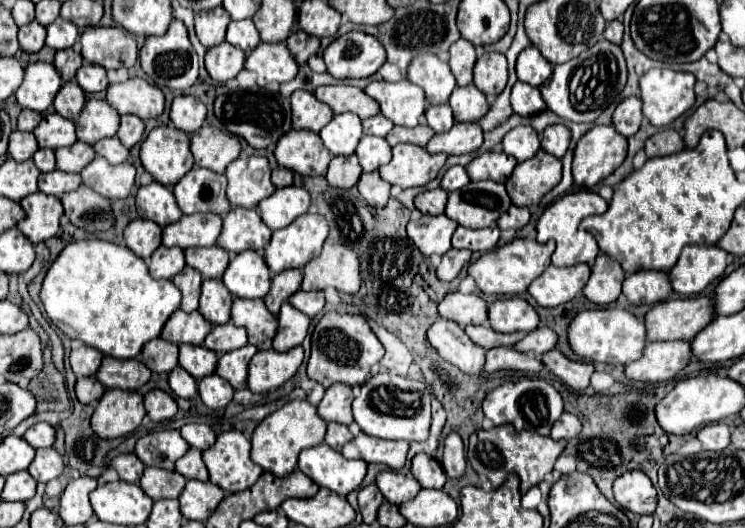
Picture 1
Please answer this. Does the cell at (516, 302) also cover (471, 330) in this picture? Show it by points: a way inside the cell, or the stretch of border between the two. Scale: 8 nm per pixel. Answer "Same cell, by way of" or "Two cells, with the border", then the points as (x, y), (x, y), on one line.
Two cells, with the border (487, 324), (490, 324), (490, 327), (492, 327), (492, 329), (495, 329), (498, 333), (508, 334), (516, 331), (527, 332)

